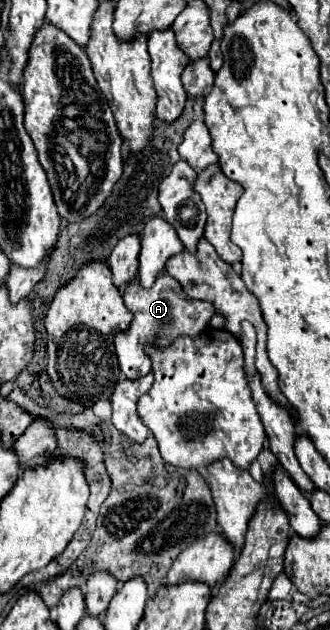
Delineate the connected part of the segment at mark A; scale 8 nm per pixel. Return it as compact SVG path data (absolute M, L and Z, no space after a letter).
M163 272L153 282L153 288L141 288L141 282L135 278L131 280L123 290L125 306L133 312L133 322L125 332L117 332L115 336L115 352L119 358L119 368L125 378L137 380L151 370L149 354L145 352L145 344L157 344L159 348L165 348L165 344L171 344L177 340L177 336L199 336L213 318L215 310L213 304L201 302L201 300L189 300L185 296L181 284L169 276L169 272Z

